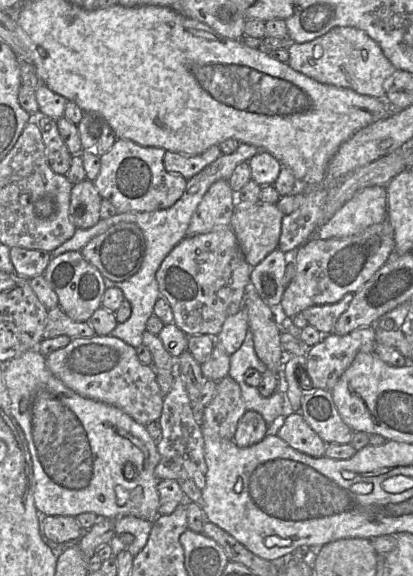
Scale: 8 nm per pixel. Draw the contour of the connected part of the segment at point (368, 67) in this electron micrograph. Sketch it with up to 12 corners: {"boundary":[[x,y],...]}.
{"boundary":[[361,29],[290,43],[313,80],[385,100],[396,70]]}

